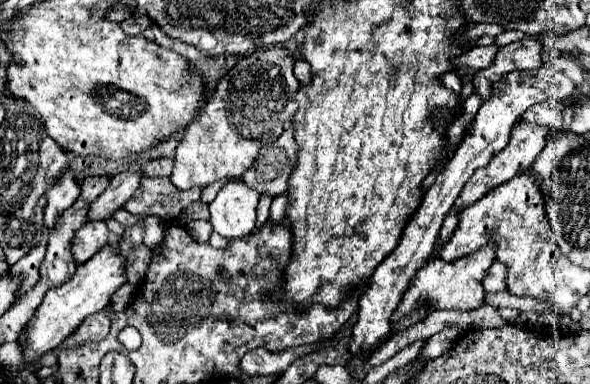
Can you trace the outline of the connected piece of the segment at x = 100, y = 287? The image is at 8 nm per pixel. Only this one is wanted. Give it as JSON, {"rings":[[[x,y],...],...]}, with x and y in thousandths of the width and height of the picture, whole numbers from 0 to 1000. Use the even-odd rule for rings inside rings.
{"rings":[[[242,576],[212,591],[208,617],[202,622],[198,659],[192,654],[188,638],[178,638],[168,659],[161,659],[161,669],[154,669],[141,690],[131,690],[127,716],[114,737],[80,758],[73,789],[66,794],[66,805],[63,805],[56,836],[49,841],[49,857],[46,857],[46,893],[39,898],[39,919],[42,919],[42,935],[49,945],[59,940],[69,919],[103,898],[103,888],[117,867],[124,867],[141,841],[144,826],[164,815],[168,805],[175,805],[188,789],[188,768],[208,737],[215,737],[215,721],[212,721],[215,664],[222,664],[232,643],[242,638],[242,607],[246,607],[246,581]]]}

